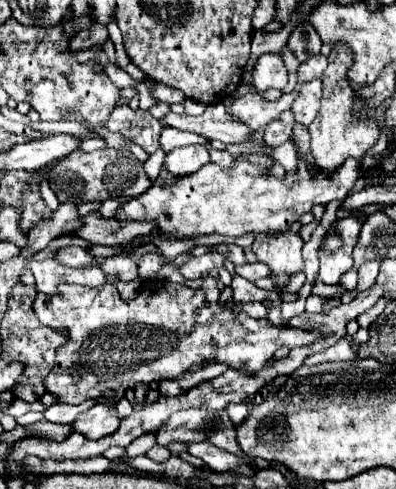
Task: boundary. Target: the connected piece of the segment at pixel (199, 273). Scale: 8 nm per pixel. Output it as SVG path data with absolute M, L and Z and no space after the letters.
M208 253L208 255L200 255L200 257L192 257L186 265L180 267L182 275L186 279L200 279L204 277L208 271L218 269L224 265L224 257L220 253Z

